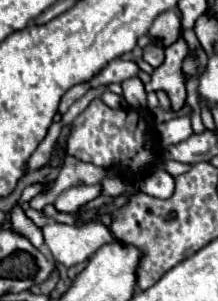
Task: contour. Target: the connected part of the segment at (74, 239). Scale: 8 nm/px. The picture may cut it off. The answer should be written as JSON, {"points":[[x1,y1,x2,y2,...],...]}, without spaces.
{"points":[[98,219,86,221,82,225,50,223,42,229,42,233,52,257,66,267,88,261,90,255,102,245,116,241,110,229]]}

